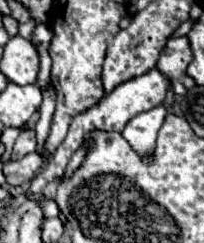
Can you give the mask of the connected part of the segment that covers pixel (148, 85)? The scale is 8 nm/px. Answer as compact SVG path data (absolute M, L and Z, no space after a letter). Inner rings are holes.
M151 69L151 71L147 71L143 77L129 79L129 81L125 81L123 85L115 87L115 89L113 89L109 95L105 95L95 107L91 107L89 111L77 115L77 117L71 121L71 127L69 127L69 133L67 133L65 141L57 147L57 151L53 153L51 161L47 163L47 167L41 169L41 171L35 175L35 179L31 181L31 185L29 185L29 197L43 201L43 209L45 209L45 217L47 217L47 219L57 217L57 215L59 215L59 207L57 207L55 203L45 201L41 191L43 191L43 187L45 187L49 181L53 181L55 177L61 177L61 175L65 173L65 167L67 167L71 155L83 145L87 133L91 133L91 131L123 131L123 125L127 125L127 121L131 121L135 115L145 113L145 111L149 111L149 109L153 109L153 107L161 105L163 99L165 99L165 95L167 95L167 91L169 91L169 87L171 87L171 81L169 81L167 77L163 77L163 73L159 73L159 69Z

